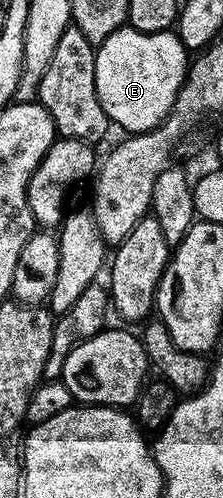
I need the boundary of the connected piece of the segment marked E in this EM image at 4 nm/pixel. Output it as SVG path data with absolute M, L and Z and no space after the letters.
M123 26L97 45L94 69L96 94L110 123L122 126L126 134L150 132L174 108L174 100L186 80L188 49L177 35Z

